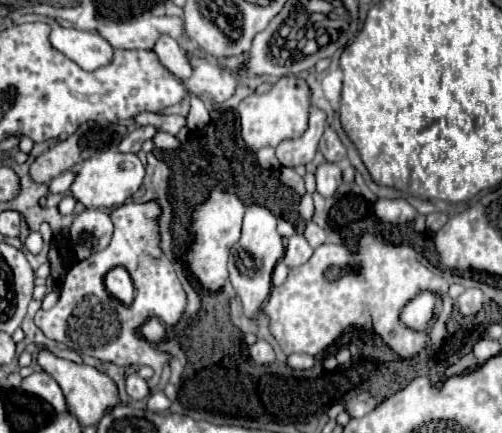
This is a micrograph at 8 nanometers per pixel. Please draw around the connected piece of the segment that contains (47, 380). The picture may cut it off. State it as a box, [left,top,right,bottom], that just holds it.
[22,370,66,412]

